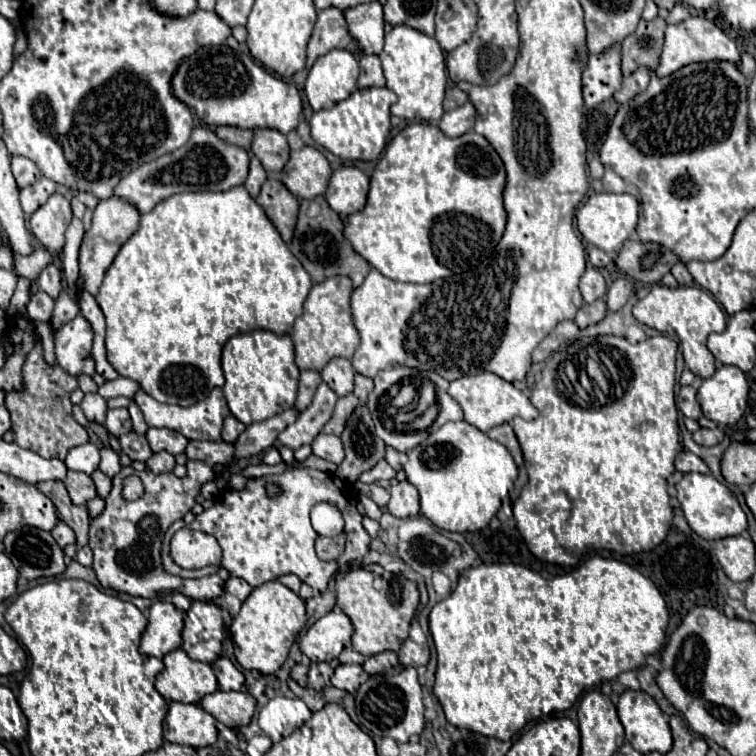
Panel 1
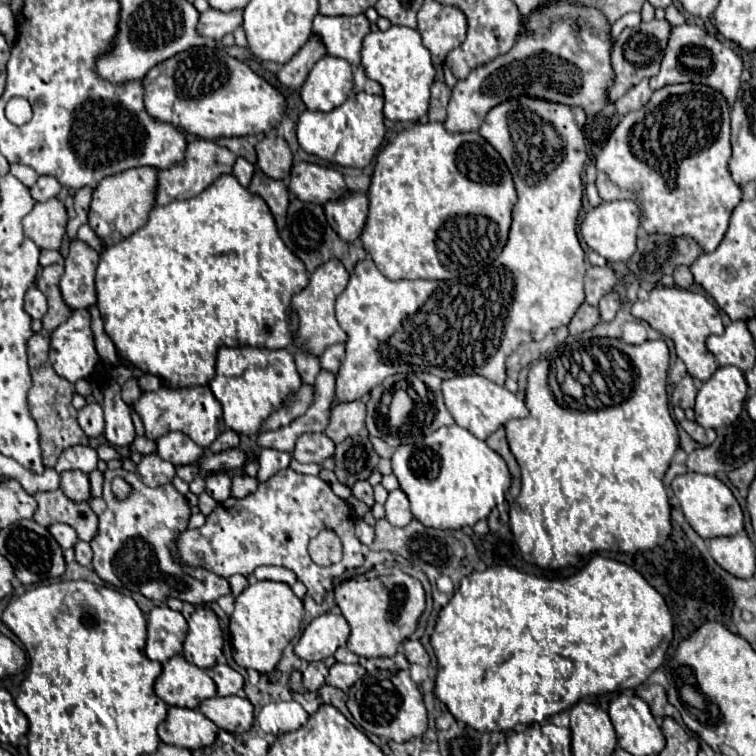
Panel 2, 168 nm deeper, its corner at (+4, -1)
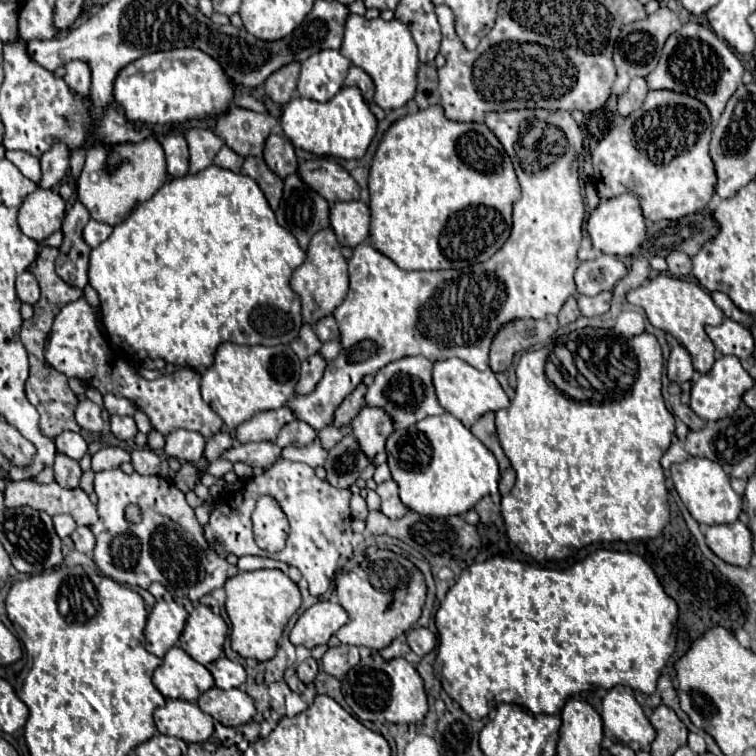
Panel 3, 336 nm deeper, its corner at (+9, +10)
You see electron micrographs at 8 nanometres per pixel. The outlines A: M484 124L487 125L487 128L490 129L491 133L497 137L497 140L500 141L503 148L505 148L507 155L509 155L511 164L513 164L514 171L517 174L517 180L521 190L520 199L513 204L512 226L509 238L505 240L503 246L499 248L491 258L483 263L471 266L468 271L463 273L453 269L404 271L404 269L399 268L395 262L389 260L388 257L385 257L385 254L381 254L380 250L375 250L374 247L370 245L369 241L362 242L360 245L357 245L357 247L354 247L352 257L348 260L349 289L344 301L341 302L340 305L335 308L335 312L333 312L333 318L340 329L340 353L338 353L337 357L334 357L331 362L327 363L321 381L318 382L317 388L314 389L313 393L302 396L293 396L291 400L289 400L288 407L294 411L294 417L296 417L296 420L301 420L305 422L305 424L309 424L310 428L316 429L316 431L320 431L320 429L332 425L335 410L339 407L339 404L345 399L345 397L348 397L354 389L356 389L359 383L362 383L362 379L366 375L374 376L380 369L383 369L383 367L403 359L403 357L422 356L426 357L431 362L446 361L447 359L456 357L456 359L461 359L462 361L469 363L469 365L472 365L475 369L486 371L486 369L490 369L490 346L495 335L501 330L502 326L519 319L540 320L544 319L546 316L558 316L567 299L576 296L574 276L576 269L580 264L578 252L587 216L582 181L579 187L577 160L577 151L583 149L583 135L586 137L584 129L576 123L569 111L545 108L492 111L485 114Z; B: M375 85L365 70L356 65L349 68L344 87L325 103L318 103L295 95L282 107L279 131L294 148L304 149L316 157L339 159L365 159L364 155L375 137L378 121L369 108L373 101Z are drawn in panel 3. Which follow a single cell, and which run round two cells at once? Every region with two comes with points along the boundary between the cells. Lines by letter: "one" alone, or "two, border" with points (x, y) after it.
A: one
B: two, border (344, 86), (355, 85), (368, 103)

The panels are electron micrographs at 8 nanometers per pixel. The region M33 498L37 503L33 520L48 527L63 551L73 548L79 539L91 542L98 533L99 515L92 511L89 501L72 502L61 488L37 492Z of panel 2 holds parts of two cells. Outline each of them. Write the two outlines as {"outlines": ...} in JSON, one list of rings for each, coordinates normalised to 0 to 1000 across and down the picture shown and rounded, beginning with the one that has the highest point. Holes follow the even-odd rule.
{"outlines":[[[[81,646],[49,651],[44,659],[49,665],[44,688],[54,696],[66,697],[74,692],[91,693],[110,717],[120,717],[130,705],[131,681],[122,676],[118,663],[95,664]]],[[[69,693],[69,696],[63,697],[63,701],[69,705],[74,717],[83,725],[83,729],[89,725],[97,725],[101,716],[104,714],[101,701],[91,693]]]]}

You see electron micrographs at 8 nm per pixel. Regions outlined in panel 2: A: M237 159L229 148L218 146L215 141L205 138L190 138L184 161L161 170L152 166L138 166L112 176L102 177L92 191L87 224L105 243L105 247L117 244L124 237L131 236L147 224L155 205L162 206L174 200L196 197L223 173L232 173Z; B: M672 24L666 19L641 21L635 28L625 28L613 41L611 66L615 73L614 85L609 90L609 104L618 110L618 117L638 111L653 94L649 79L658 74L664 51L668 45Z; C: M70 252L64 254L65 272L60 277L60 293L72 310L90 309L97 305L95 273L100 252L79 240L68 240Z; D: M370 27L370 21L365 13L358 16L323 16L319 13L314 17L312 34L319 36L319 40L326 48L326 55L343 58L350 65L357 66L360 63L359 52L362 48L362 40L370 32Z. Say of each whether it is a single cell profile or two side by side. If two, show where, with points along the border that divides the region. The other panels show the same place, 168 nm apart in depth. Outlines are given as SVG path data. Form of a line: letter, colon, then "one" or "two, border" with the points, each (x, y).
A: two, border (159, 169), (156, 187), (155, 204)
B: two, border (648, 79), (643, 78), (612, 104)
C: one
D: one

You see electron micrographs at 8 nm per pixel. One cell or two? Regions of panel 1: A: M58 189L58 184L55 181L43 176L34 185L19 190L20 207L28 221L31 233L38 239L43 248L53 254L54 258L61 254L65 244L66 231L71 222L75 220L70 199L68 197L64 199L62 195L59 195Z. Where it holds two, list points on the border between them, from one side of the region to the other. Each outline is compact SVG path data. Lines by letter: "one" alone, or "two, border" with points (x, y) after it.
A: two, border (57, 191), (41, 205), (27, 220)

